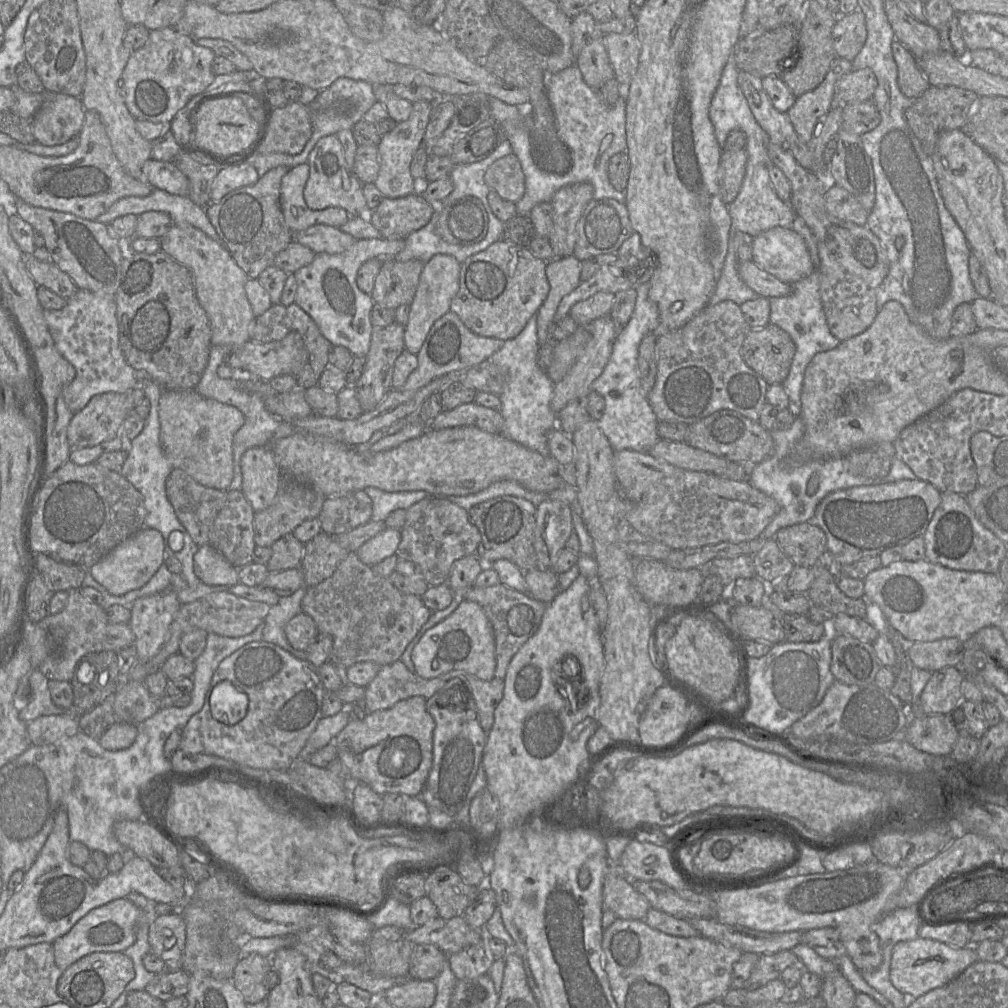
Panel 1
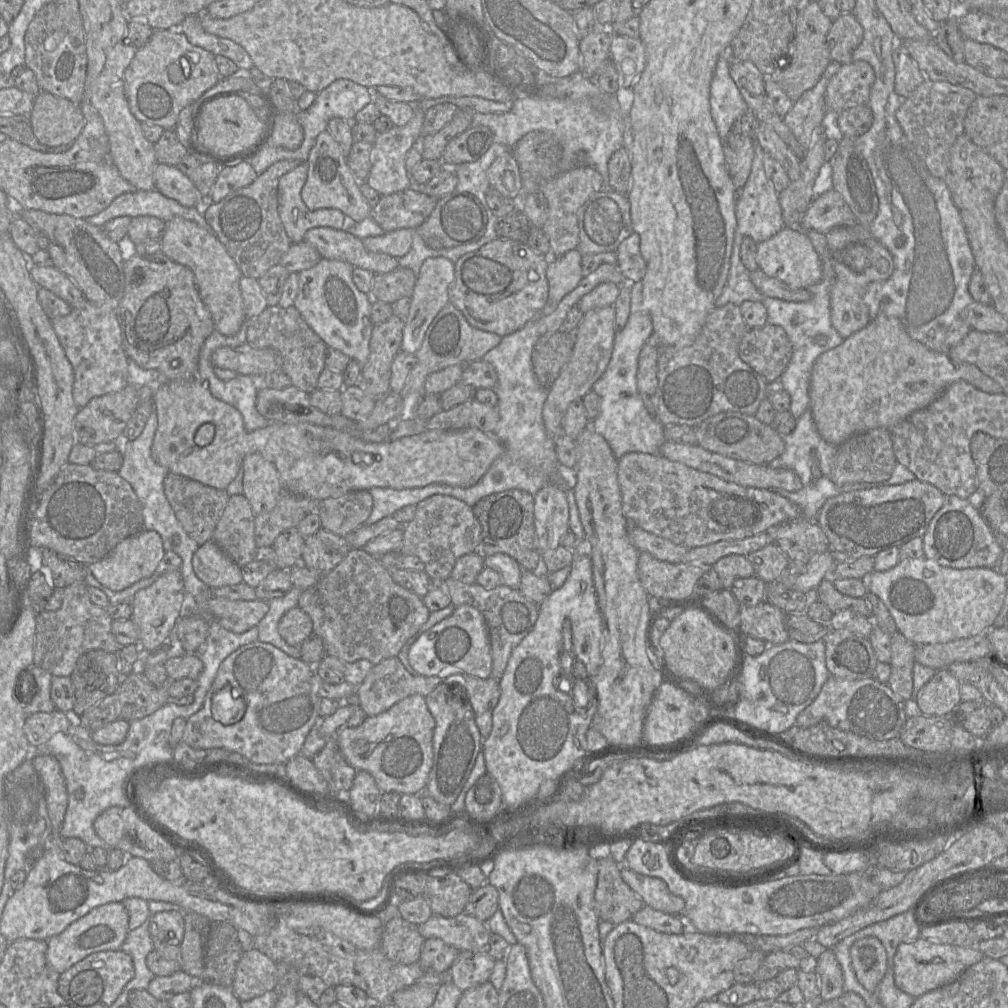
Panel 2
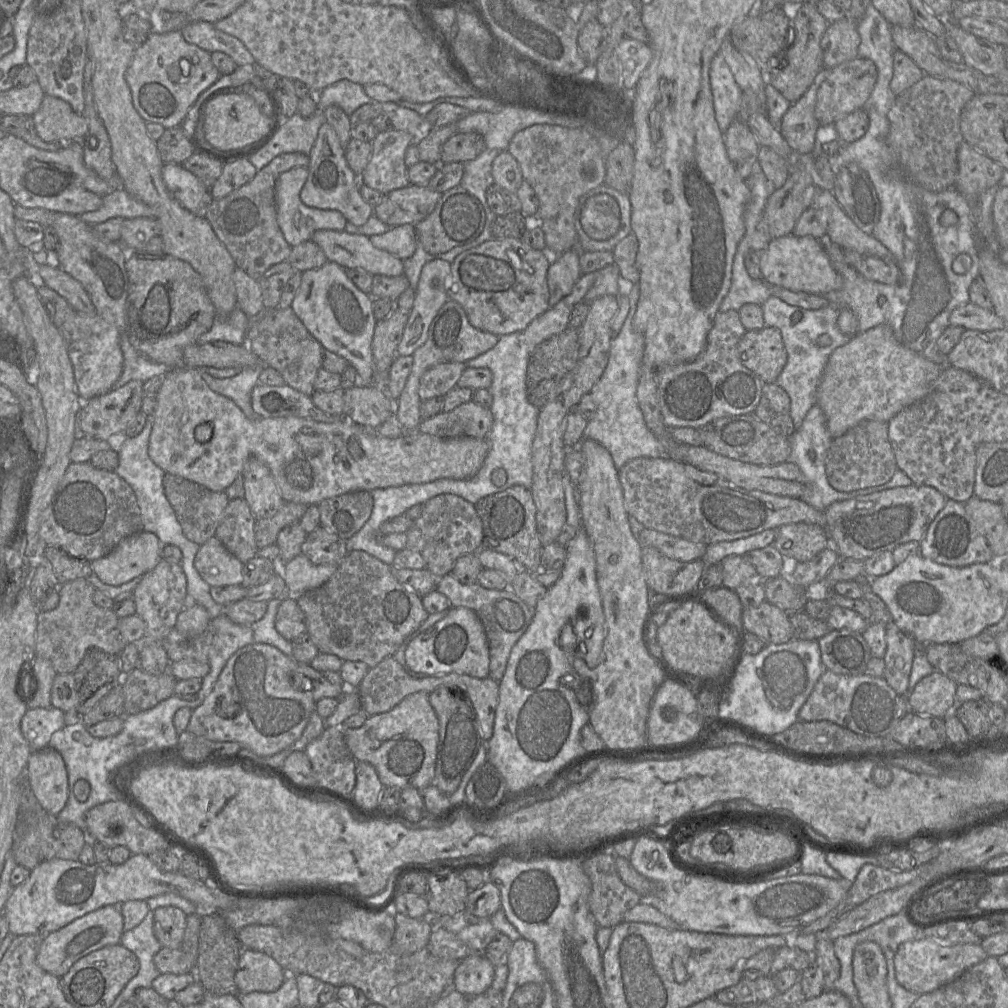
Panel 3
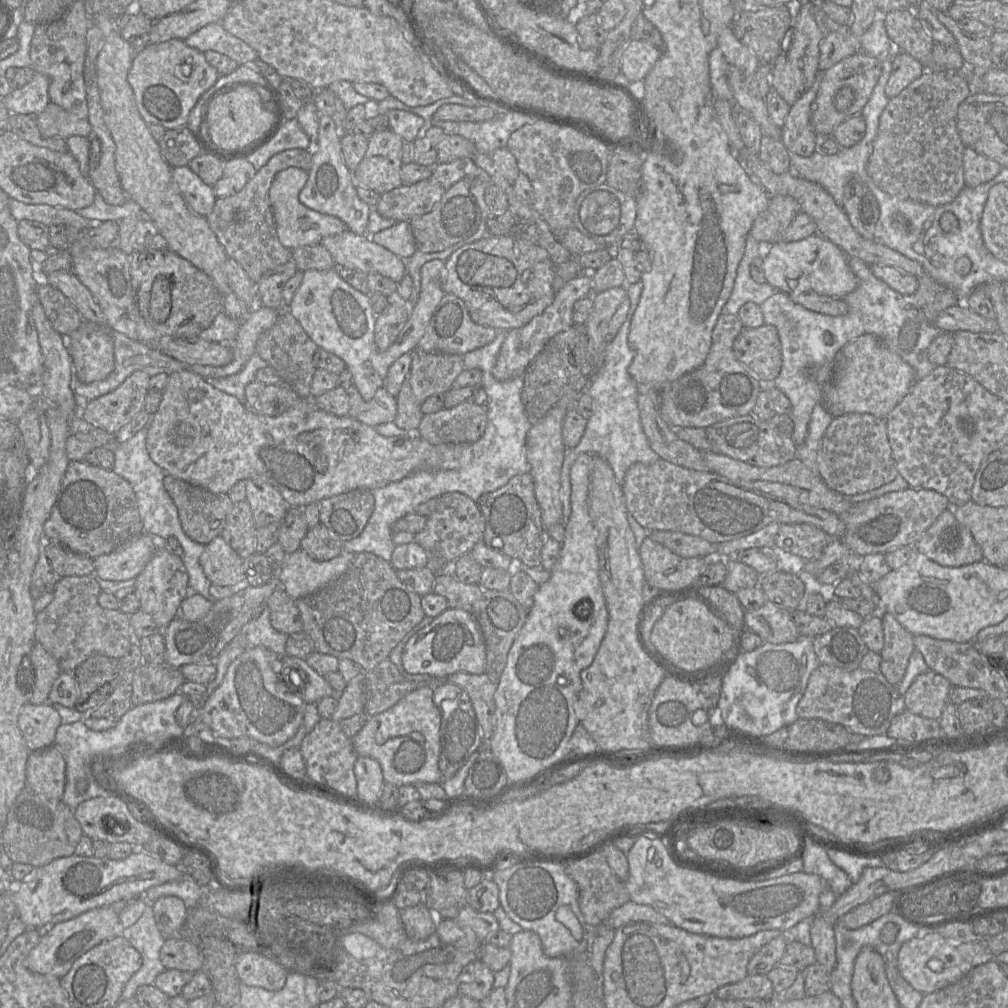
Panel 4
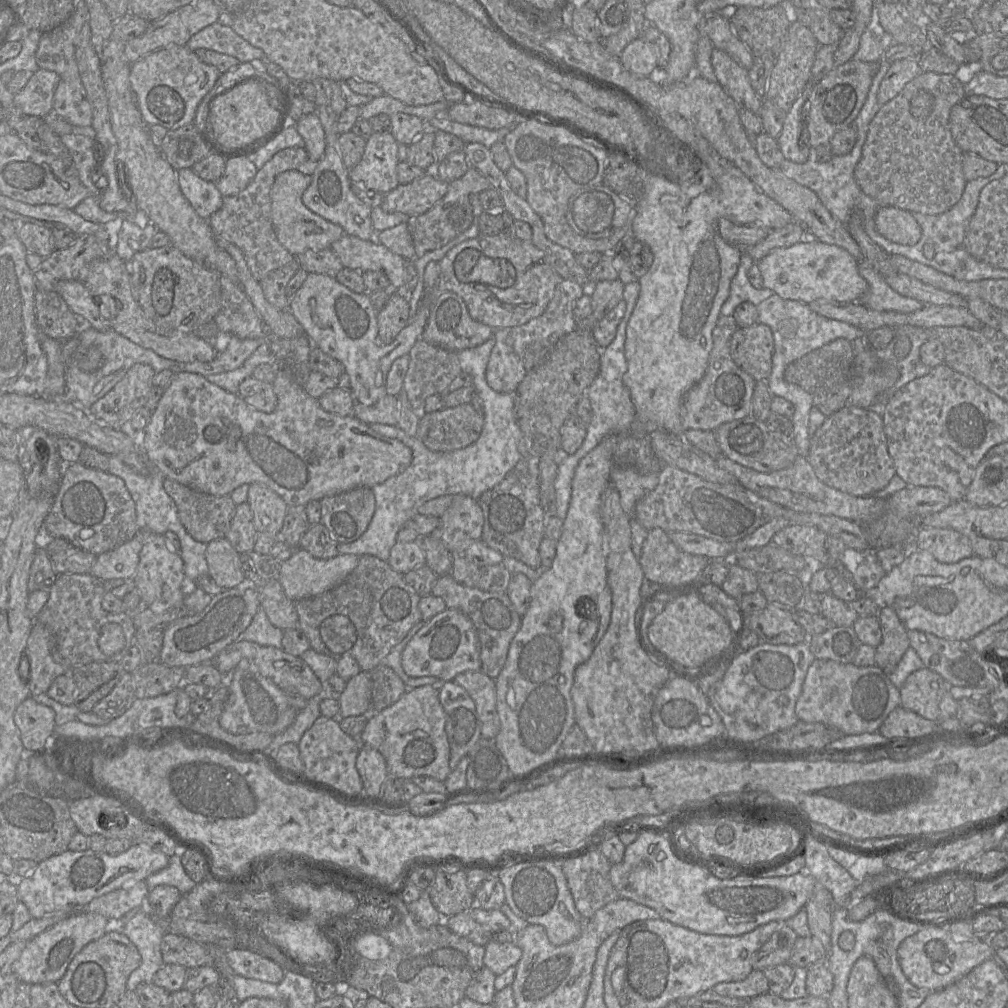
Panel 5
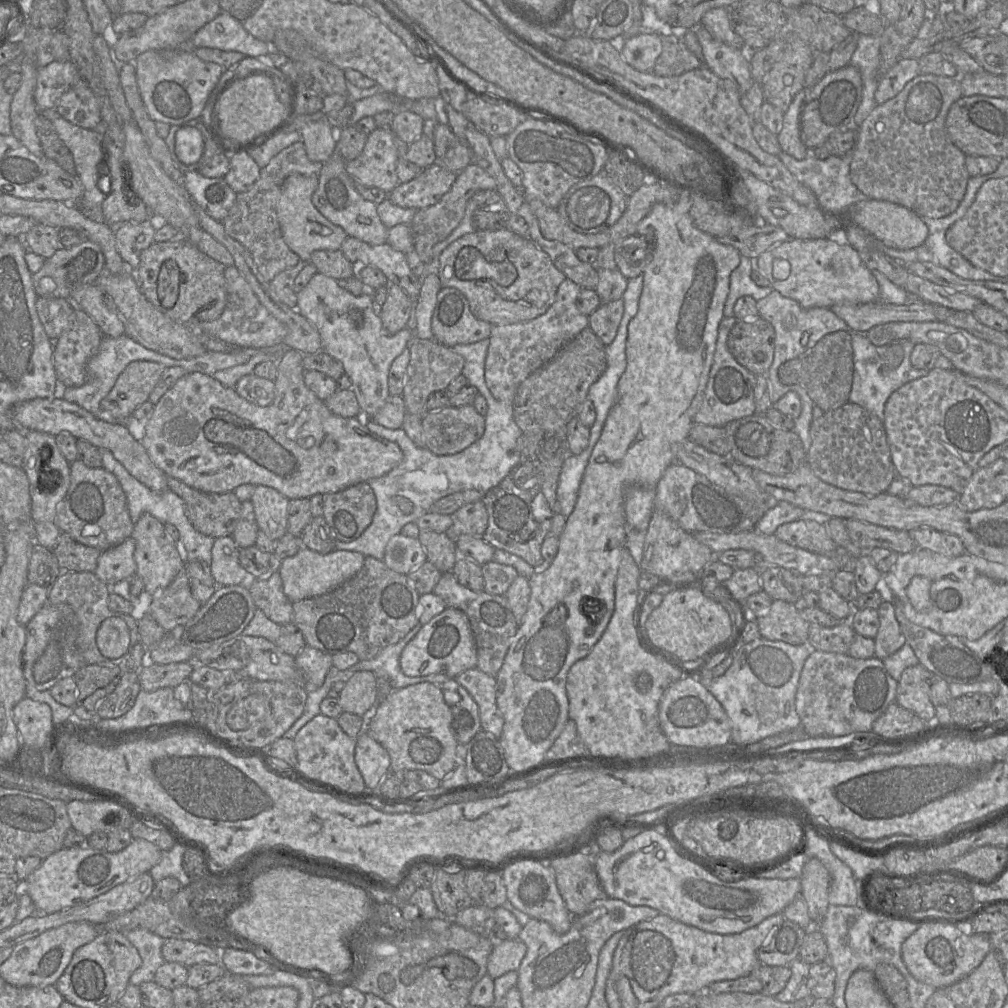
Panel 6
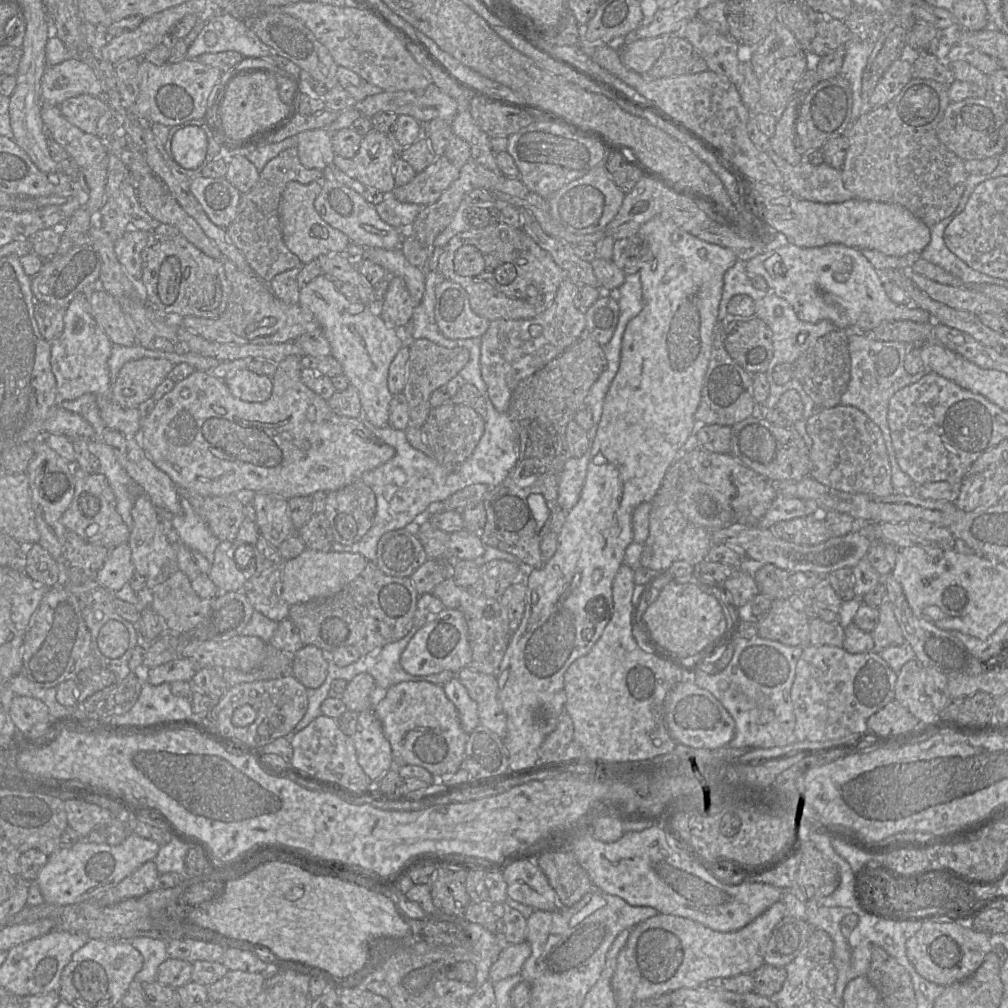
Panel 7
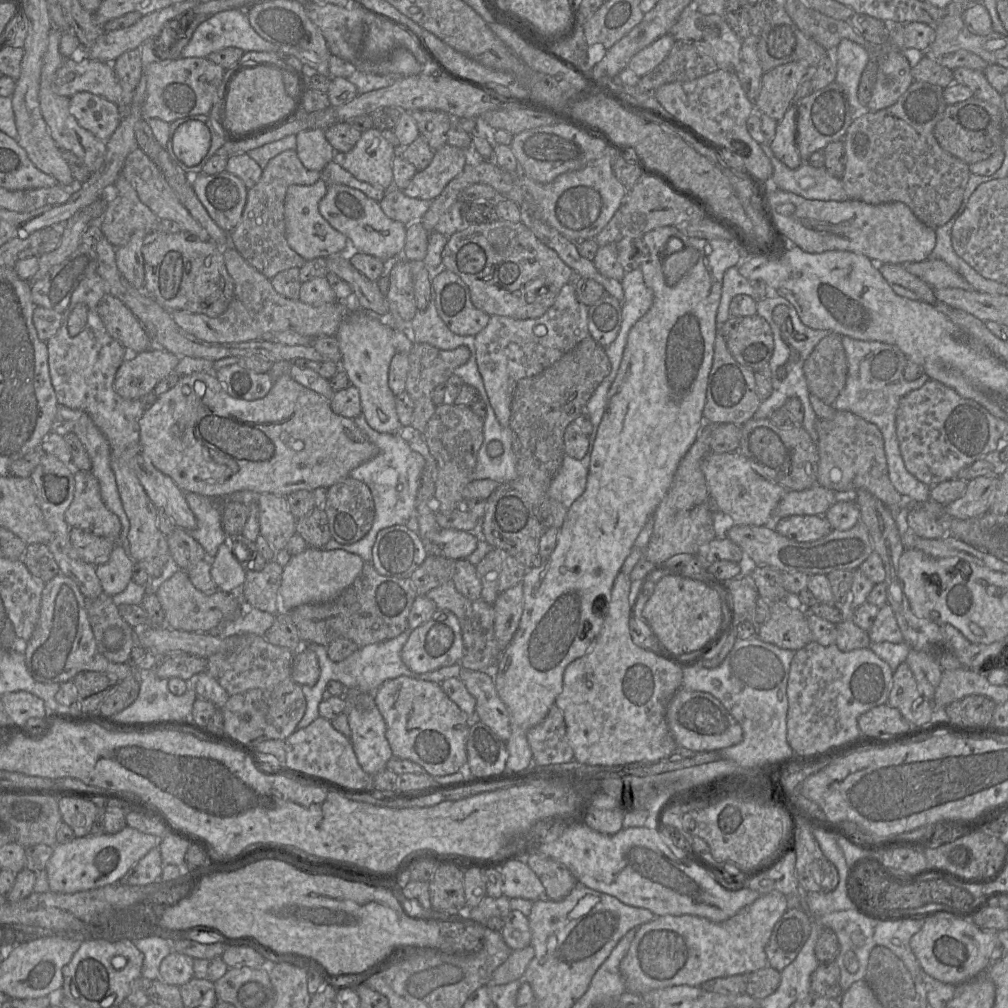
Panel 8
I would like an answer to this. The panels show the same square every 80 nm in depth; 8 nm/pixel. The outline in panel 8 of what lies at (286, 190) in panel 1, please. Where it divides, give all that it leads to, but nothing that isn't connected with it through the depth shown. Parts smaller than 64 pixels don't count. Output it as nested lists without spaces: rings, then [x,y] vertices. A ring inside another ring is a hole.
[[[320,179],[310,186],[291,185],[286,192],[284,218],[287,243],[306,261],[342,255],[350,251],[349,239],[333,228],[319,212],[319,203],[327,189],[328,185]]]

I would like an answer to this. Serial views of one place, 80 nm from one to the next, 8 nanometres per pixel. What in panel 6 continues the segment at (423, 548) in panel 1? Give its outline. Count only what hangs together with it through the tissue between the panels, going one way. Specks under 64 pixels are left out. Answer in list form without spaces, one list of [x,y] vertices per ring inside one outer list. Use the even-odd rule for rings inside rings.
[[[481,500],[460,507],[451,517],[453,523],[445,533],[453,541],[461,535],[482,537],[488,525],[487,510]]]

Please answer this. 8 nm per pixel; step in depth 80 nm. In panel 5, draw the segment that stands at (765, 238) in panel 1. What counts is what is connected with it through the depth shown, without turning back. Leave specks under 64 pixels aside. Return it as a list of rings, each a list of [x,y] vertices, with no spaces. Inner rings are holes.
[[[806,235],[790,246],[771,250],[758,263],[764,287],[782,298],[809,304],[818,299],[857,302],[865,295],[868,284],[858,270],[859,261],[847,250]]]

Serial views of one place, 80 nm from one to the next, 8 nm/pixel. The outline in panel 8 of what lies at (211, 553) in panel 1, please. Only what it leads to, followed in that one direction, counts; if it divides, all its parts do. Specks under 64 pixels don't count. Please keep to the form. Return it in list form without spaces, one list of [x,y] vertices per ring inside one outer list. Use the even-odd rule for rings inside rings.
[[[228,537],[211,559],[211,577],[219,591],[237,592],[246,579],[246,570],[234,556],[232,537]]]

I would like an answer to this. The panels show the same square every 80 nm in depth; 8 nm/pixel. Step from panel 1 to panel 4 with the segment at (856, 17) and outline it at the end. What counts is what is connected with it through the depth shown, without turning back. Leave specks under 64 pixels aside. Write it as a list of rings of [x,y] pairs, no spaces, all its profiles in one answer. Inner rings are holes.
[[[837,28],[826,33],[819,46],[819,72],[825,72],[857,51],[860,51],[860,40],[852,36],[849,28]]]

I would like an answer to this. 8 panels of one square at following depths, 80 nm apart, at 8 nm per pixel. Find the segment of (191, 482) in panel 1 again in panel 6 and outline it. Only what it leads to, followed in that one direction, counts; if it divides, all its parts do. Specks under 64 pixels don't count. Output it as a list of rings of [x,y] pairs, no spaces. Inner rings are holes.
[[[168,477],[167,485],[183,500],[186,516],[195,530],[214,539],[232,535],[242,505],[233,492],[208,494],[172,477]]]

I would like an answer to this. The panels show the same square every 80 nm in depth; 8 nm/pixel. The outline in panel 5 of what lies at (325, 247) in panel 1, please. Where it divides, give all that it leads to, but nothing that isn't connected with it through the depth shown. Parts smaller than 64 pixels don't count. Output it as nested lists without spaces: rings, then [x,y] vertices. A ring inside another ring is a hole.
[[[344,234],[332,243],[330,249],[339,257],[344,268],[359,271],[377,271],[383,273],[390,282],[391,290],[404,292],[406,261],[393,253],[376,240],[363,240],[358,237]]]

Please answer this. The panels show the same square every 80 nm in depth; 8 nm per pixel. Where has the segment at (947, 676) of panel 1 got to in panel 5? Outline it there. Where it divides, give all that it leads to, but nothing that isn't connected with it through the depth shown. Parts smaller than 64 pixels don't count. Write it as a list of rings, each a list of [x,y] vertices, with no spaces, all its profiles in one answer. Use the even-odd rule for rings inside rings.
[[[922,668],[911,673],[899,688],[900,706],[925,719],[937,721],[939,703],[950,686],[936,672]]]

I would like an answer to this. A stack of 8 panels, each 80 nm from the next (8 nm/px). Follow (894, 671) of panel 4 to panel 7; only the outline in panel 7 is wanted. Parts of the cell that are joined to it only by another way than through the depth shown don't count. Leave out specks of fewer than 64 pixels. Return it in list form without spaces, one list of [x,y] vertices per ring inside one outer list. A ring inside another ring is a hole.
[[[885,600],[878,607],[878,610],[878,624],[870,633],[875,643],[874,652],[879,652],[887,647],[902,645],[905,638],[894,615],[891,603]]]

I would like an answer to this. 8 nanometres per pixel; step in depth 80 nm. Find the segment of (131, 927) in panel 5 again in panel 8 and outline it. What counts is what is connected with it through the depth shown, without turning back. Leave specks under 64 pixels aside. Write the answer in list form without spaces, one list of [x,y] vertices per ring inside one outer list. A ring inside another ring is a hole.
[[[161,937],[131,940],[144,955],[141,976],[151,981],[160,980],[160,964],[172,952],[172,941]]]

